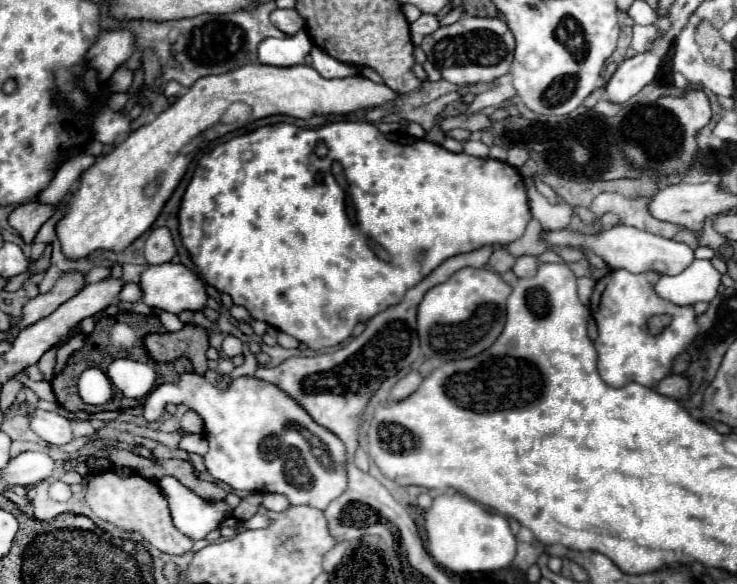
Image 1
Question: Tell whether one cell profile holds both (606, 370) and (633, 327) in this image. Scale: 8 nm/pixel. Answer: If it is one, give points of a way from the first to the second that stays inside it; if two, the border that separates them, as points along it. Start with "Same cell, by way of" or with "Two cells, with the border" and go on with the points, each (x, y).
Same cell, by way of (622, 349)

